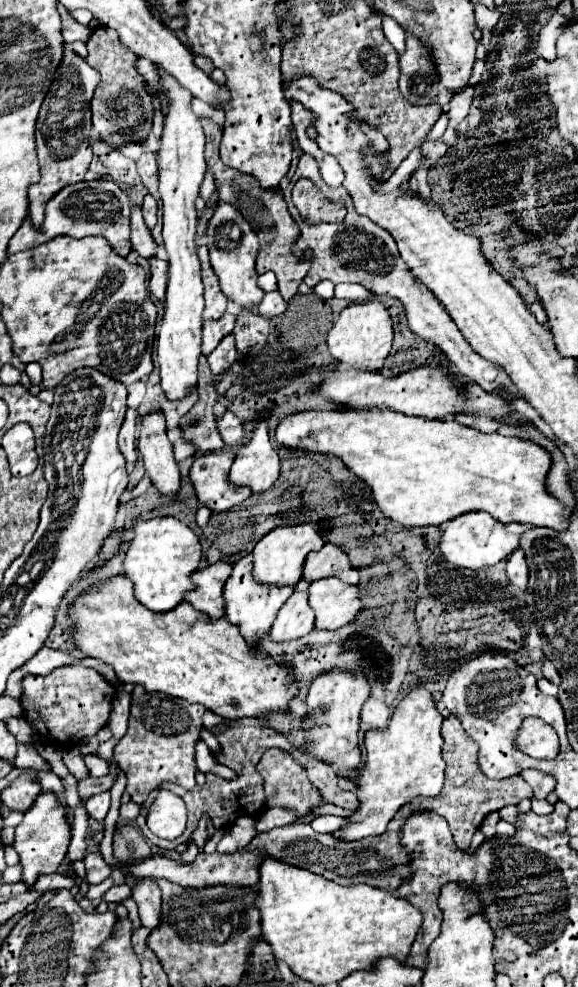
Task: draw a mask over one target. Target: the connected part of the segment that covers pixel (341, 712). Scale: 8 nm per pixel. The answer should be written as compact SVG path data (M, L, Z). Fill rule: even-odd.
M329 670L323 672L313 680L307 694L309 714L305 716L303 724L307 728L307 734L311 744L305 748L305 752L311 752L315 758L327 760L329 764L343 766L349 770L355 770L361 752L357 746L357 732L359 732L359 714L369 696L369 682L365 672L361 670Z

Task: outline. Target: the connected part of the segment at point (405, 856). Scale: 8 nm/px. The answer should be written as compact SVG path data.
M119 772L117 780L110 790L111 804L109 816L103 820L105 824L105 836L99 845L99 852L109 866L121 866L127 874L133 878L165 878L169 882L175 882L179 886L191 886L191 888L207 888L207 886L217 886L217 884L239 884L239 886L255 886L259 882L259 866L265 858L275 858L285 864L305 868L313 874L319 874L327 880L333 880L341 886L353 886L353 884L369 884L373 888L383 888L389 892L395 892L399 884L403 884L409 876L413 876L413 870L409 868L411 856L401 844L399 832L403 828L403 822L407 814L401 810L395 820L387 826L387 832L383 836L373 836L373 838L363 838L357 842L343 842L335 840L331 834L319 834L313 832L307 820L299 820L281 828L273 828L269 832L259 834L247 848L235 854L205 854L199 852L195 862L183 864L179 860L171 860L161 854L151 854L139 864L127 864L125 860L115 858L113 854L113 830L119 820L119 809L121 806L121 797L126 788L126 776L124 772Z

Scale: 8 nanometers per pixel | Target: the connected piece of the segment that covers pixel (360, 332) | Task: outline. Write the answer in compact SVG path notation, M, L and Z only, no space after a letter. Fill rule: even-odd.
M367 300L361 304L349 304L347 308L341 310L339 318L335 320L329 332L327 346L339 362L363 370L379 370L391 352L391 340L393 340L393 322L385 304L379 300Z

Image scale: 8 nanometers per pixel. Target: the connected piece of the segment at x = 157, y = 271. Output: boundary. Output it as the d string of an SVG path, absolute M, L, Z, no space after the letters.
M151 258L151 280L149 280L149 290L155 298L165 300L165 288L167 288L167 262L159 258Z

